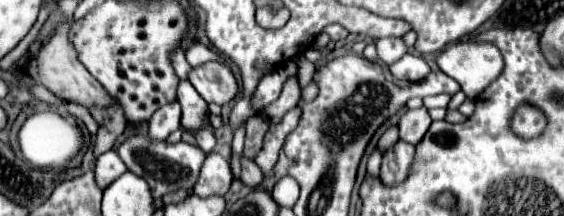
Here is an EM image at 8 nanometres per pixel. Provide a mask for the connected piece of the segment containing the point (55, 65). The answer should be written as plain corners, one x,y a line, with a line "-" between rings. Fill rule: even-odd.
69,24
59,26
59,30
55,30
55,34
51,34
51,38
47,38
47,42
41,48
41,54
37,56
37,72
39,72
39,80
41,84
51,90
57,98
65,100
65,102
75,102
85,106
87,110
91,108
107,108
111,106
111,96
103,90
103,86
87,72
87,68
75,60
75,48
71,46
71,42
67,42
67,30

